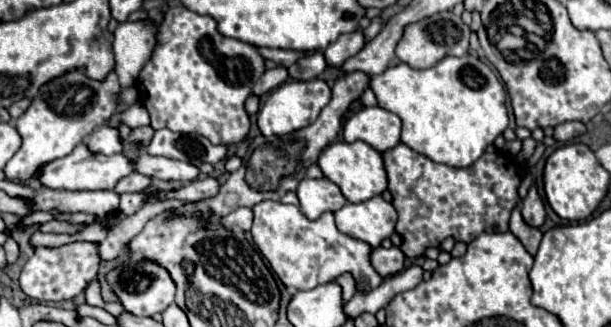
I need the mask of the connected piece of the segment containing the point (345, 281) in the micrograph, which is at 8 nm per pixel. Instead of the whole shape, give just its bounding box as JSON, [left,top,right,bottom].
[335,273,357,303]

